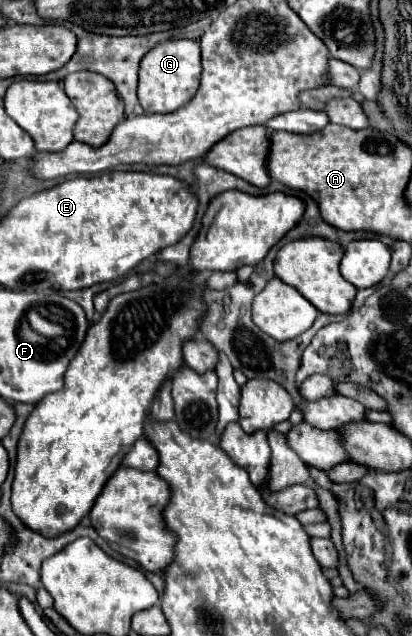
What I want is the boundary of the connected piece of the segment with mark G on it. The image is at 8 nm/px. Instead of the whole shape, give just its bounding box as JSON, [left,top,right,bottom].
[139,40,201,114]

